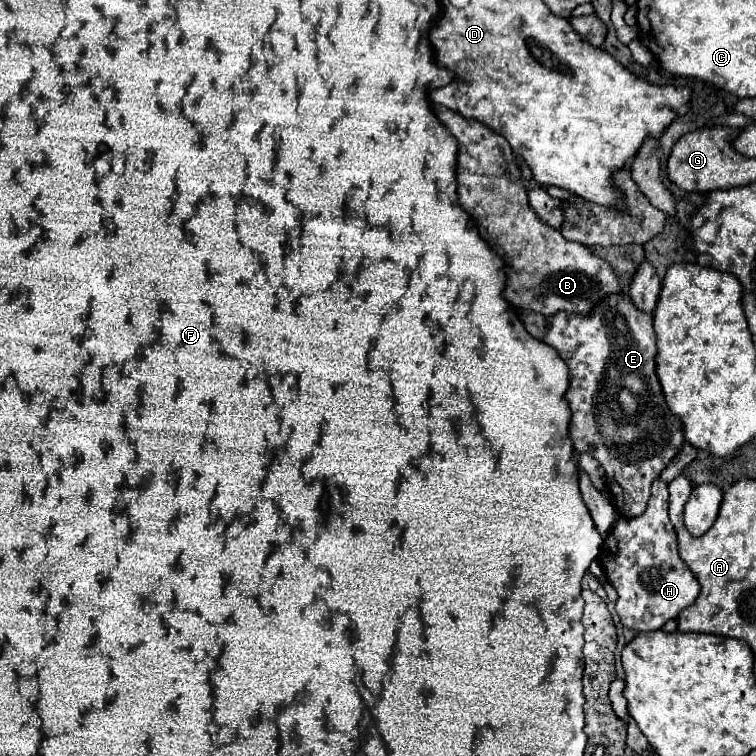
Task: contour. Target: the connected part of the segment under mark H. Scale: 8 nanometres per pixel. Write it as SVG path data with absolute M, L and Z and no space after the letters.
M662 480L652 482L652 496L642 516L620 516L616 520L604 540L598 560L606 580L618 592L616 612L626 628L638 632L660 630L668 620L678 618L678 614L700 594L698 580L678 556L676 532L668 518L668 486Z

